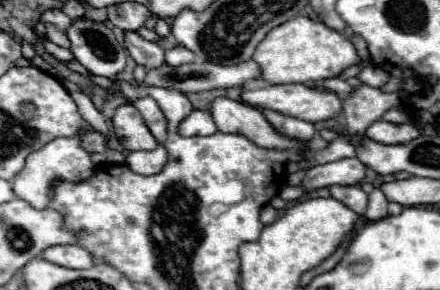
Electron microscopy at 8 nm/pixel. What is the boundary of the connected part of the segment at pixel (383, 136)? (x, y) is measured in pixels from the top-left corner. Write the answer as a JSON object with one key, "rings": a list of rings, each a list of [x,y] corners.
{"rings":[[[378,120],[366,128],[366,136],[380,144],[404,144],[420,136],[420,130],[414,124],[392,124]]]}

